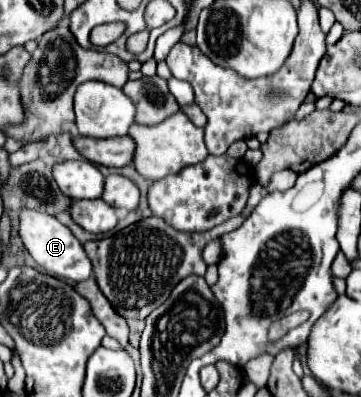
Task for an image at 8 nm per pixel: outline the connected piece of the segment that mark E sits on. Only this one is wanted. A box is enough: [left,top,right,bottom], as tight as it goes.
[19,209,93,283]

